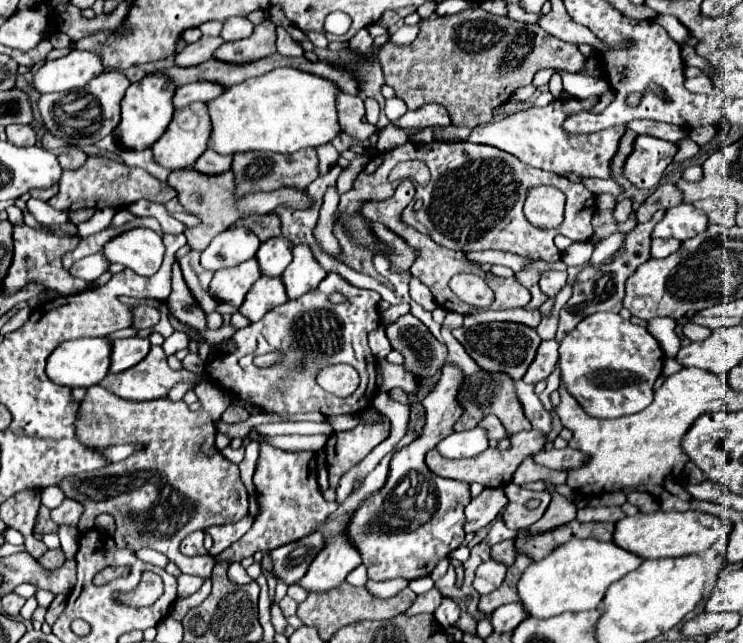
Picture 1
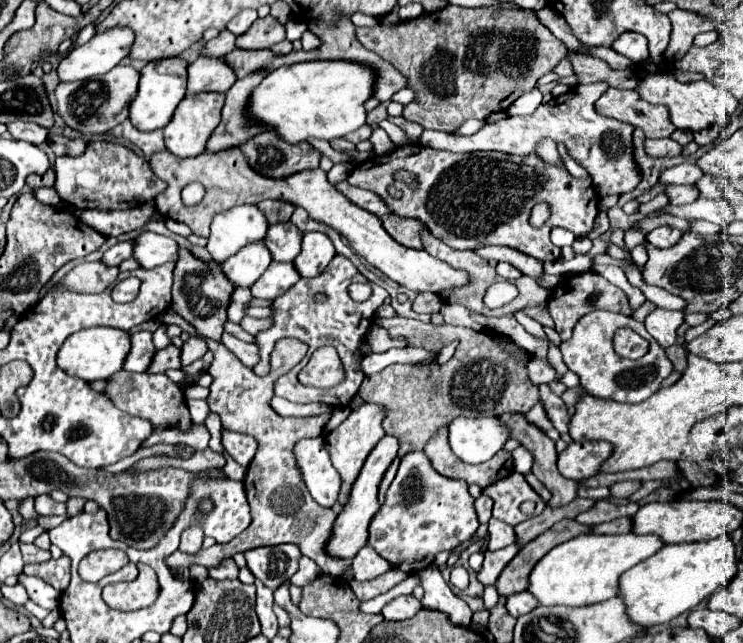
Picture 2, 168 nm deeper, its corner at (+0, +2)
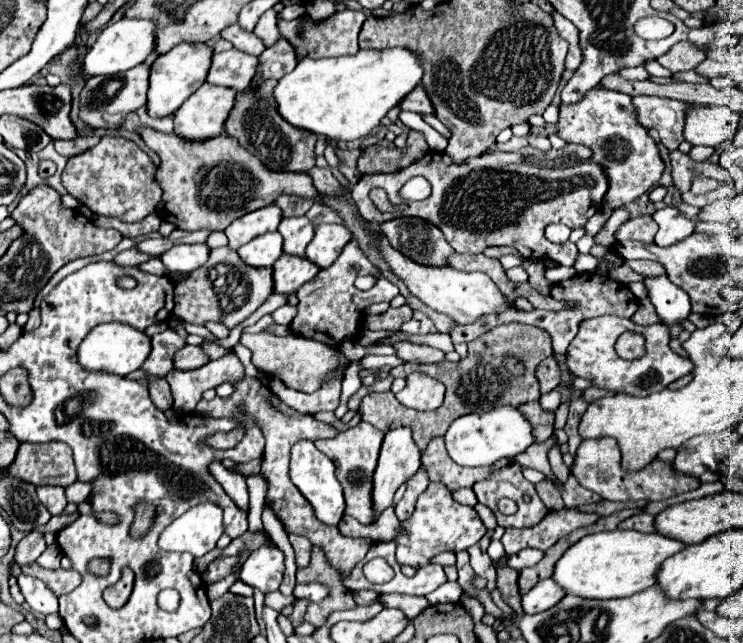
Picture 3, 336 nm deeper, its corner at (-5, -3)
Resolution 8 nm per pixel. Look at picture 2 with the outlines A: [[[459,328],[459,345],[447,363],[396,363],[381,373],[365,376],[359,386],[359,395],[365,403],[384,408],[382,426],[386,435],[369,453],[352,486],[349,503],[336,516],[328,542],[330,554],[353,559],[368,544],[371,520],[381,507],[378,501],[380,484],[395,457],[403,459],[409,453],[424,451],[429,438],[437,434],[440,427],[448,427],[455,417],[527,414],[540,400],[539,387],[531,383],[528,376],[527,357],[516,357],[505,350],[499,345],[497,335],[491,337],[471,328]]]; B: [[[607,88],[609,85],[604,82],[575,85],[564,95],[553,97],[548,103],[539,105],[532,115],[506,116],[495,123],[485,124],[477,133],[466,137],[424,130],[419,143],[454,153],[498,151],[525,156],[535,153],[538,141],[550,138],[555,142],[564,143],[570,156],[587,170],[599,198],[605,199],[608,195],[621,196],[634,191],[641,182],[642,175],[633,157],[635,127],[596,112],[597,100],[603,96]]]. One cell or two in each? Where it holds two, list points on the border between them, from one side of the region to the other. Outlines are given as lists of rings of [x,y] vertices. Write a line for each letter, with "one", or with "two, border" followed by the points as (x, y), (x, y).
A: two, border (386, 434), (390, 433), (398, 438), (397, 456)
B: one

